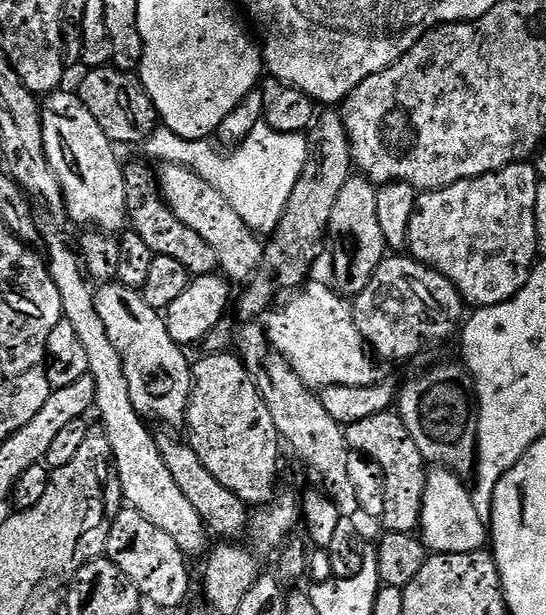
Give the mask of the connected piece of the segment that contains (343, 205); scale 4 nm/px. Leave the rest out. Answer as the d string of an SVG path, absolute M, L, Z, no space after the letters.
M352 174L337 197L337 206L333 206L333 218L329 218L327 232L340 236L335 244L335 252L330 253L333 262L334 291L344 298L354 298L369 286L377 266L388 255L385 234L381 234L381 225L377 219L377 188L366 176Z

